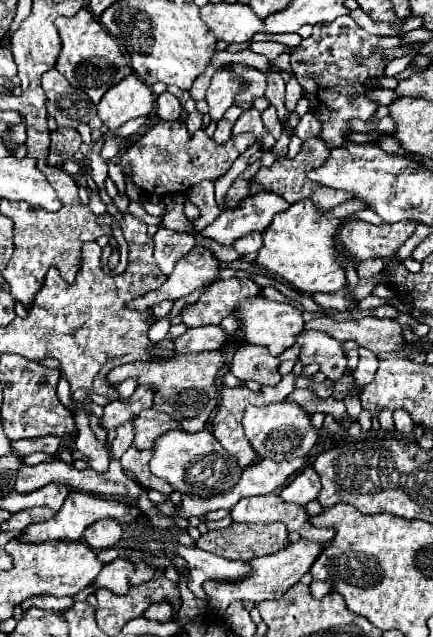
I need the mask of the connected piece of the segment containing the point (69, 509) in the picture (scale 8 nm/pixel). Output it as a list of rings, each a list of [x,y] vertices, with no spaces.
[[[72,491],[68,493],[64,505],[56,511],[56,515],[52,519],[48,519],[46,523],[30,523],[28,527],[22,529],[22,533],[16,537],[22,543],[44,543],[44,541],[80,541],[84,529],[104,517],[112,517],[118,519],[122,523],[130,523],[134,521],[138,515],[138,509],[126,505],[124,501],[118,499],[108,499],[108,497],[98,497],[92,493],[84,493],[84,491]]]

